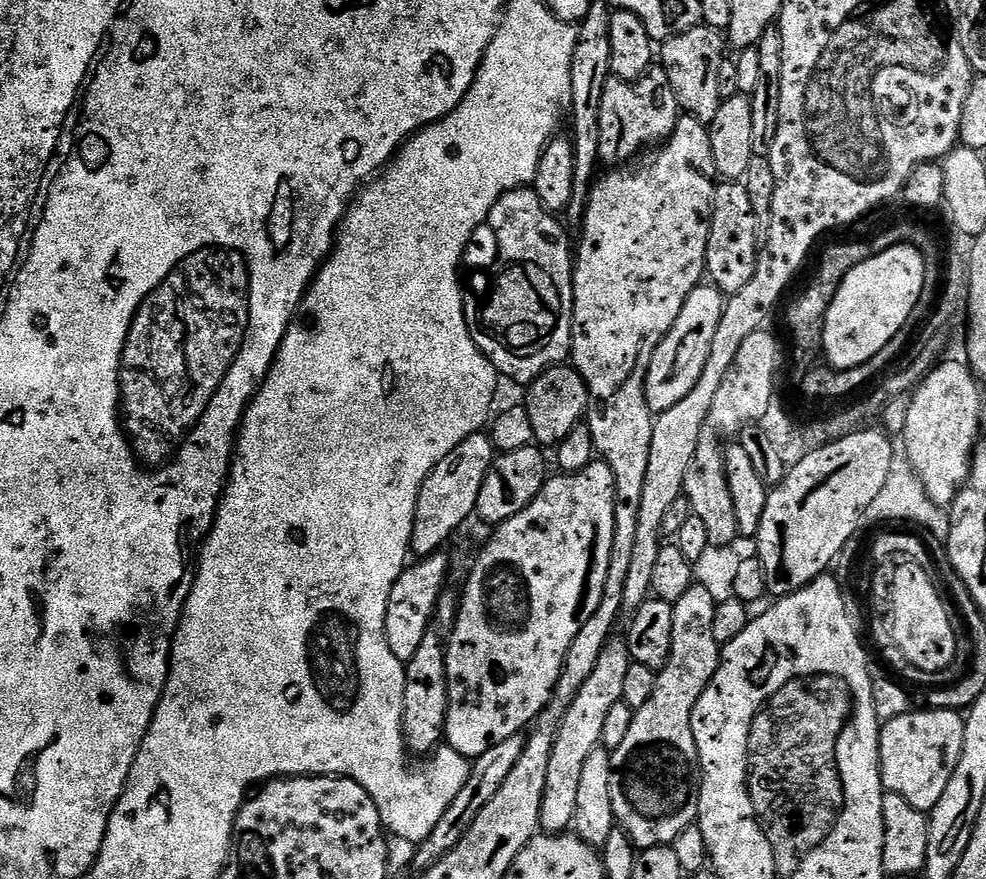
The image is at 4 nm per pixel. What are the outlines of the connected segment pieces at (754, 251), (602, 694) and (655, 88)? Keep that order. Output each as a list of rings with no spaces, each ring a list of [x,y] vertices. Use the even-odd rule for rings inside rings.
[[[720,182],[716,184],[712,199],[712,225],[706,246],[706,276],[715,287],[725,294],[741,292],[754,278],[756,263],[762,247],[762,228],[756,225],[758,209],[746,194],[742,182]]]
[[[613,635],[606,642],[602,654],[598,654],[598,666],[590,673],[590,678],[582,682],[582,690],[570,702],[560,723],[554,746],[550,750],[550,767],[546,769],[546,790],[542,796],[540,828],[548,834],[564,834],[575,825],[578,810],[578,785],[586,758],[601,747],[602,730],[610,709],[623,701],[626,670],[633,664],[628,653],[628,642],[623,635]]]
[[[663,66],[649,68],[648,73],[638,80],[623,80],[614,75],[609,76],[606,90],[602,90],[602,110],[598,110],[598,142],[601,161],[605,165],[608,163],[608,166],[624,166],[635,161],[639,157],[636,155],[647,144],[663,145],[664,141],[674,134],[681,115],[680,103],[674,94],[674,86],[670,86],[670,77],[666,75]]]

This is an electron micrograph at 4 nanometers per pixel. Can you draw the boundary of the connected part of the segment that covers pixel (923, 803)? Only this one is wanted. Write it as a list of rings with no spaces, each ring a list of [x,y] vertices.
[[[913,710],[902,714],[902,718],[894,718],[893,720],[883,721],[880,729],[880,777],[884,783],[885,792],[893,792],[902,798],[906,798],[906,802],[910,802],[910,806],[914,806],[914,810],[925,814],[931,814],[934,806],[938,806],[938,798],[942,798],[942,793],[946,791],[946,785],[950,782],[950,774],[954,774],[954,766],[958,766],[958,758],[962,758],[962,730],[964,729],[964,716],[959,712],[947,712],[946,710]]]

